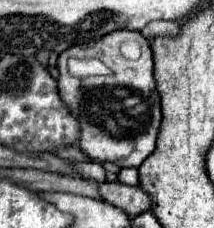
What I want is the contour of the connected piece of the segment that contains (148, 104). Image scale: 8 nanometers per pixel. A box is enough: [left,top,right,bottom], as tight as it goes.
[58,30,160,168]

